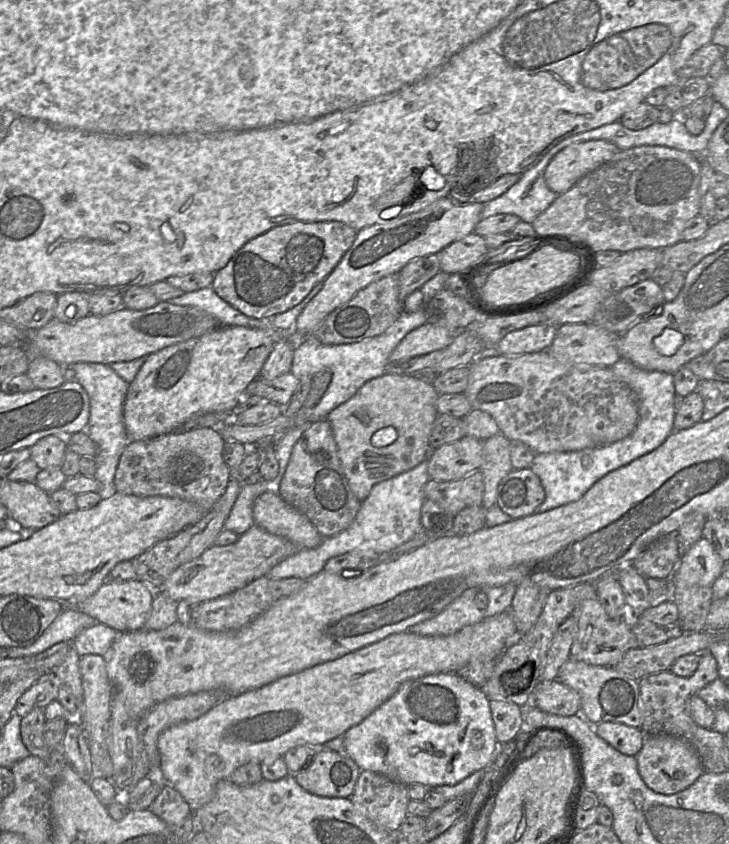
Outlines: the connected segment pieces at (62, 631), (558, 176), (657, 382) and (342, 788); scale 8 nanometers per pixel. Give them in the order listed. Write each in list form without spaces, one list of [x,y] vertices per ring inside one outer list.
[[[75,607],[65,608],[33,644],[27,647],[5,648],[7,658],[33,656],[59,642],[72,642],[82,630],[96,623],[94,618]]]
[[[602,139],[572,143],[548,163],[544,171],[546,184],[558,195],[562,194],[582,177],[611,160],[618,151],[614,143]]]
[[[621,358],[610,368],[636,396],[639,419],[634,431],[623,439],[600,447],[536,453],[530,469],[540,478],[546,494],[536,512],[546,512],[578,500],[604,475],[655,450],[674,431],[676,391],[673,374],[646,370],[625,358]]]
[[[324,747],[317,752],[308,768],[293,774],[297,783],[307,792],[321,797],[350,798],[361,770],[342,752]]]

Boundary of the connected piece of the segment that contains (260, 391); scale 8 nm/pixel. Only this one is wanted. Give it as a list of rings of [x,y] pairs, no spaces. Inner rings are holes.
[[[291,371],[274,379],[266,379],[261,376],[255,378],[245,389],[246,396],[258,396],[285,407],[292,398],[299,380]]]

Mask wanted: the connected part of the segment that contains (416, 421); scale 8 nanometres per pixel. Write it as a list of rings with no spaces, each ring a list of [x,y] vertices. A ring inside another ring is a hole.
[[[387,374],[363,384],[346,402],[332,409],[326,416],[338,449],[338,457],[349,487],[355,497],[363,502],[372,487],[384,480],[408,471],[431,455],[429,437],[438,416],[436,401],[439,393],[432,384],[415,375]]]

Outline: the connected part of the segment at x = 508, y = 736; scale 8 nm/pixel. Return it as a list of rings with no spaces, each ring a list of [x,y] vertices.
[[[496,699],[490,700],[490,710],[499,743],[515,739],[523,730],[524,708],[504,699]]]

